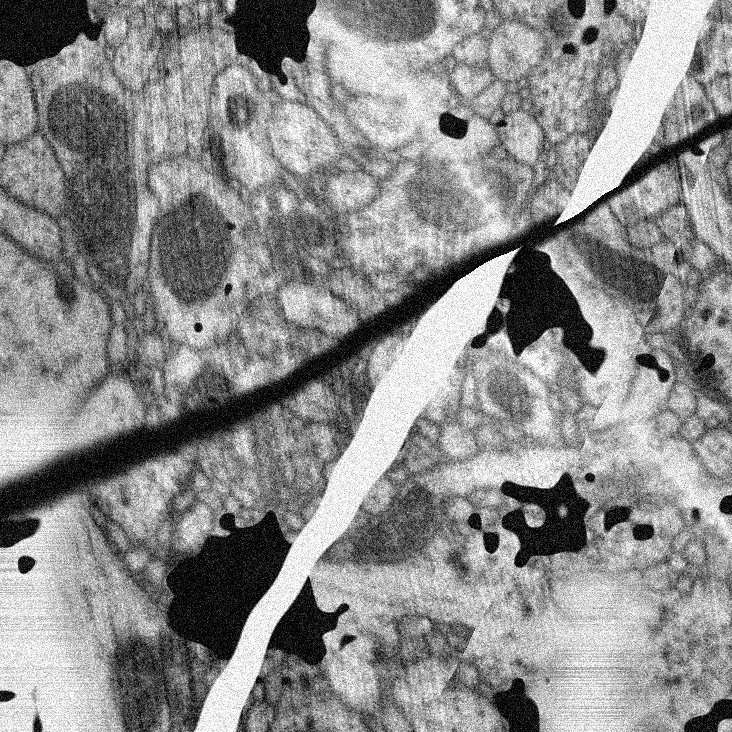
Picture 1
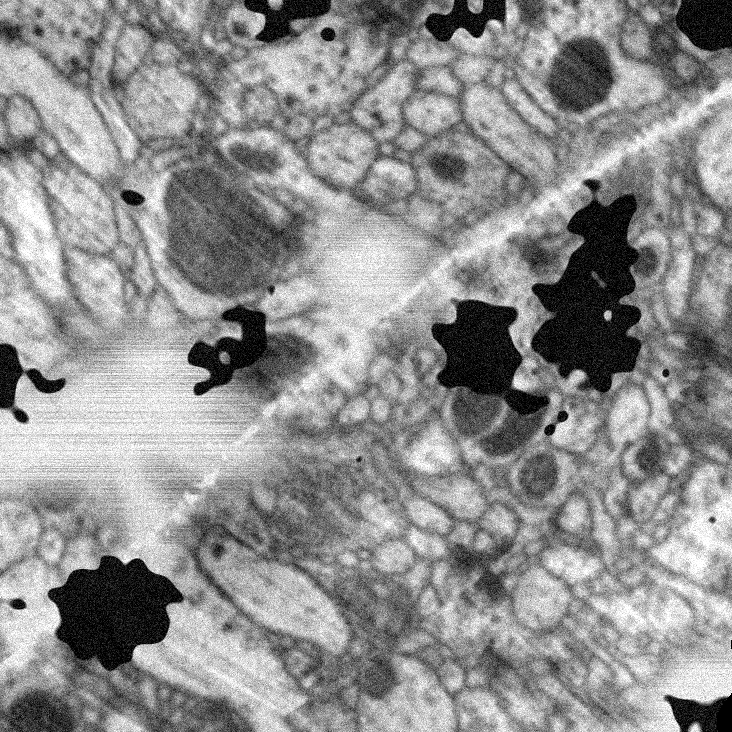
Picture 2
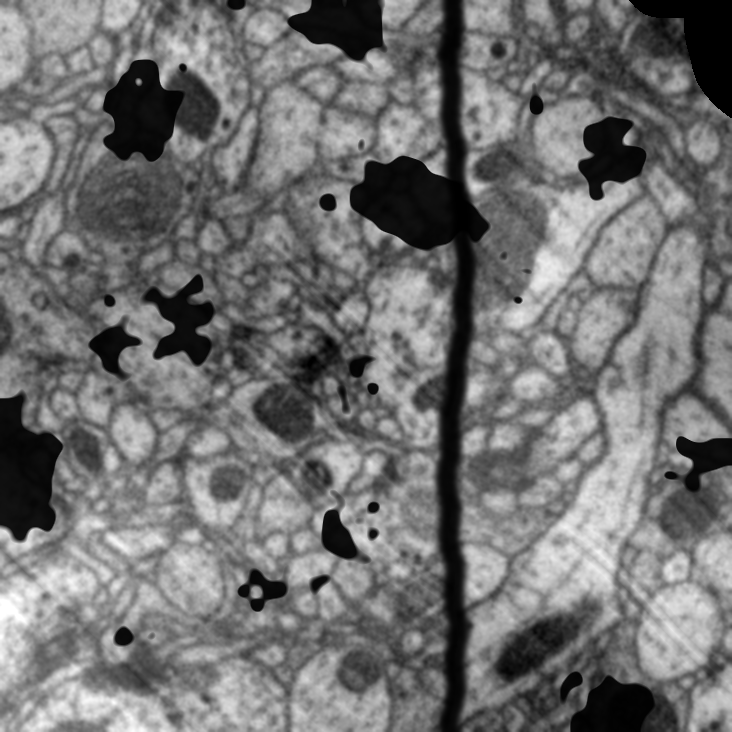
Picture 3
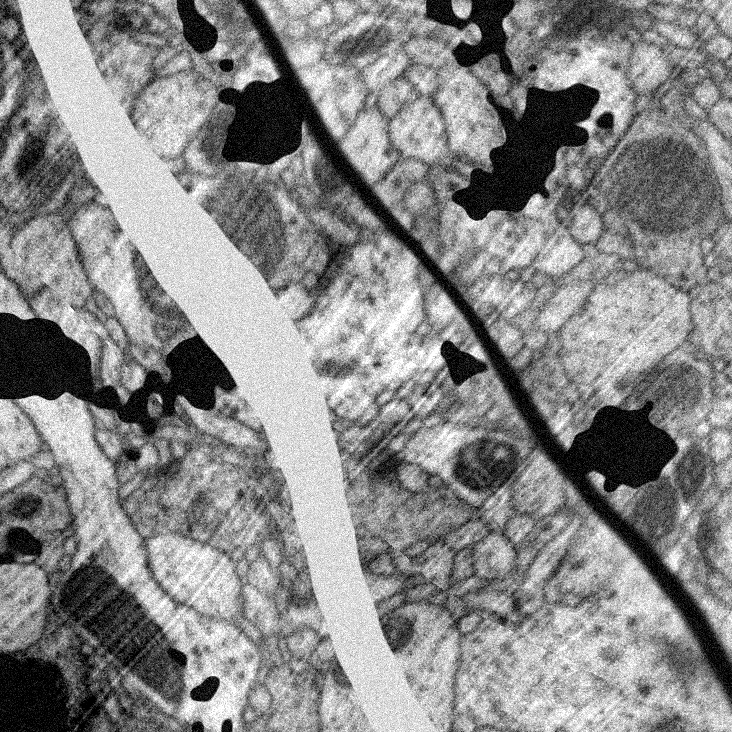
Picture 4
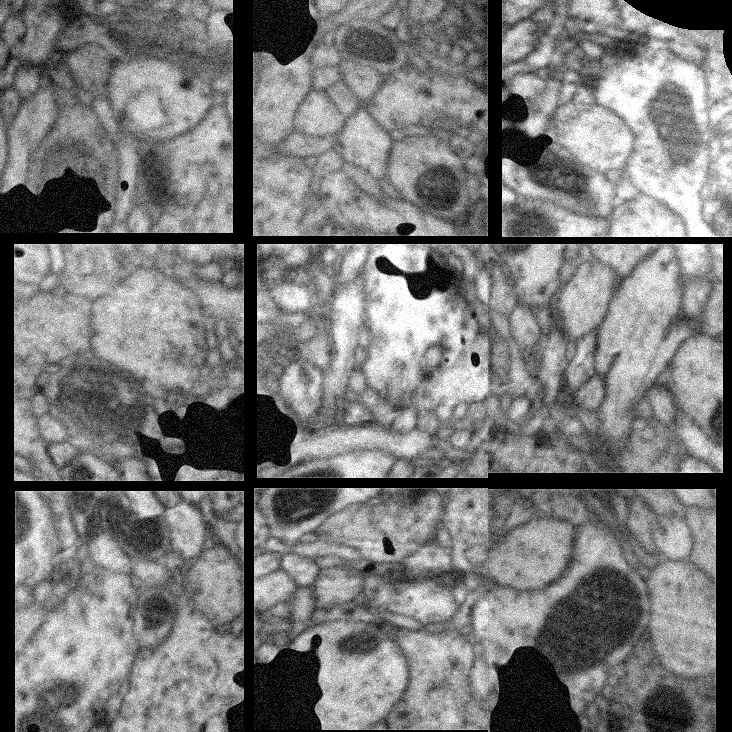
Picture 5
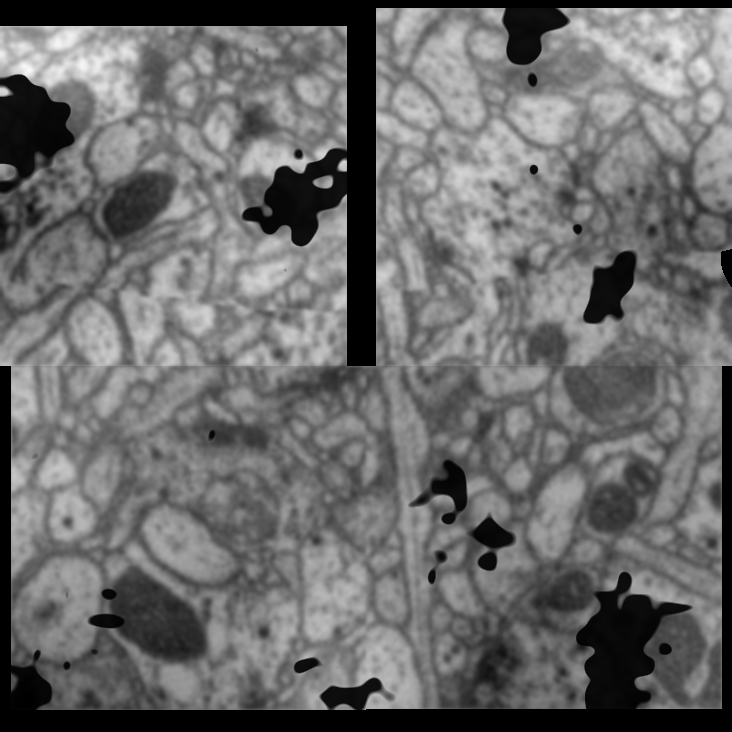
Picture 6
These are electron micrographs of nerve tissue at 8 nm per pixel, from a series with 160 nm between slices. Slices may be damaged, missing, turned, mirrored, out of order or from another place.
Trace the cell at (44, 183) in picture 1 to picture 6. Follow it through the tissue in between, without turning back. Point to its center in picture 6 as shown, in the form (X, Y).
(66, 257)

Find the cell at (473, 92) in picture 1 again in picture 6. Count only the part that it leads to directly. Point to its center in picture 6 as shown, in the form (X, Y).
(313, 89)

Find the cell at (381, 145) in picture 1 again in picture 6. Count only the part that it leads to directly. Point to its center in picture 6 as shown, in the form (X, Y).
(415, 106)

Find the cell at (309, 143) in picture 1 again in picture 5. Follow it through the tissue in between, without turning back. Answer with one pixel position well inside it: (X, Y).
(425, 172)

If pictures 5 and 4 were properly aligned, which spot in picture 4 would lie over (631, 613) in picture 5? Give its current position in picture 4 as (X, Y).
(73, 606)

